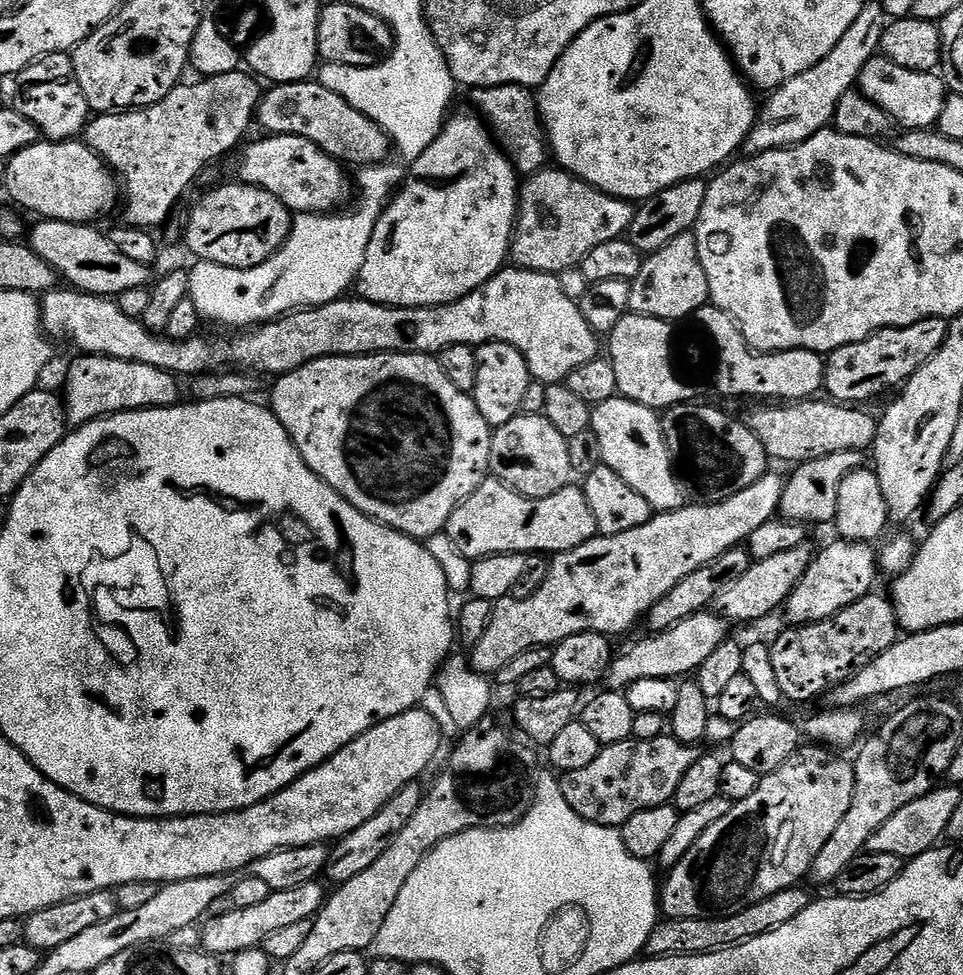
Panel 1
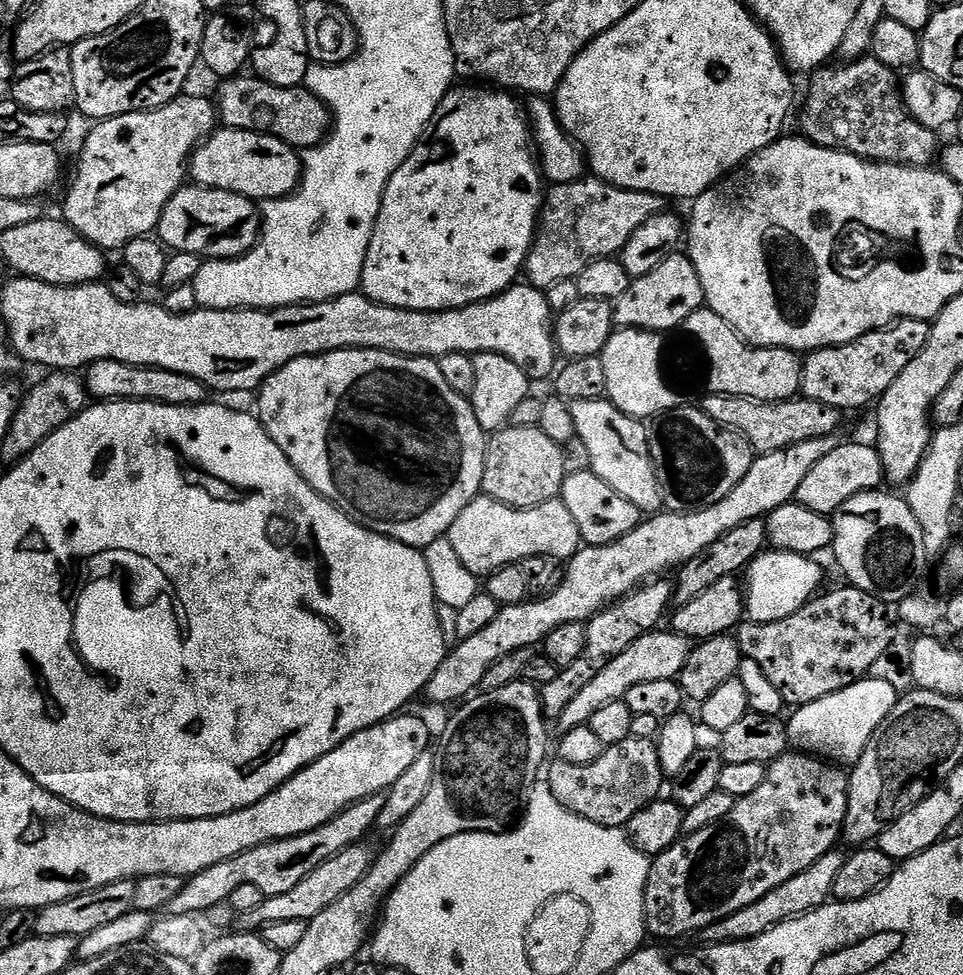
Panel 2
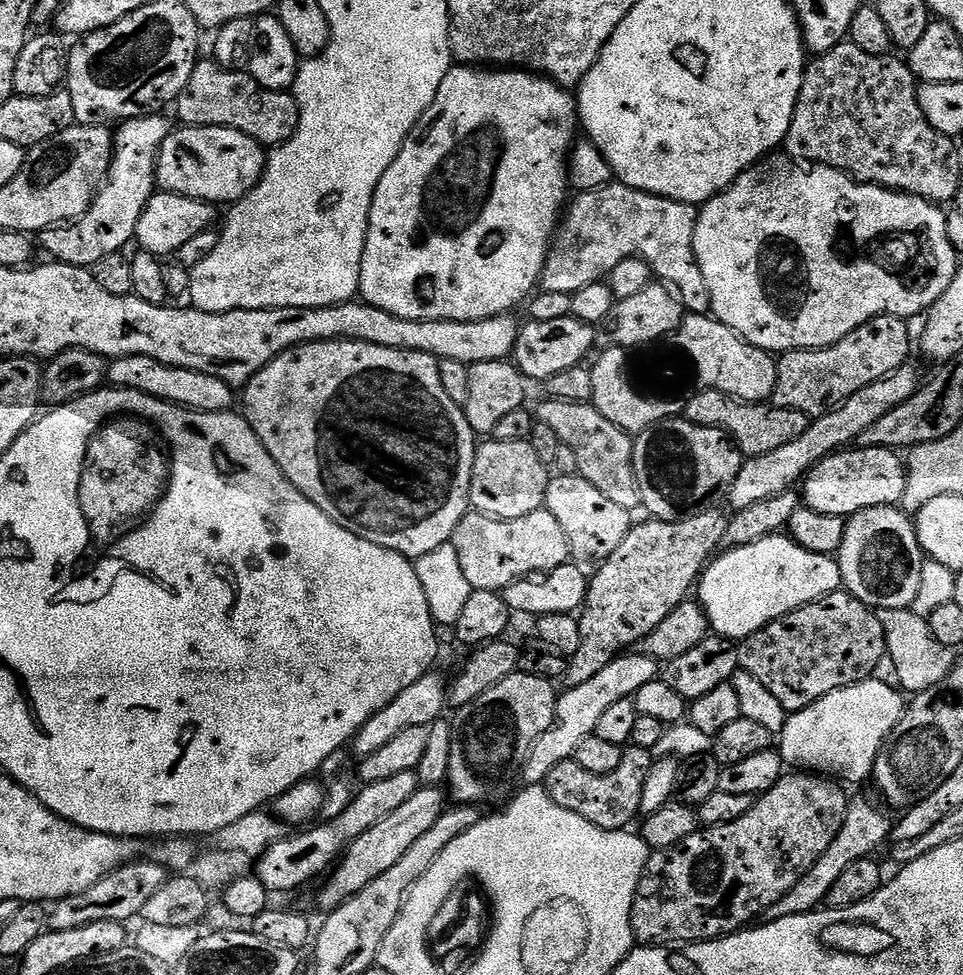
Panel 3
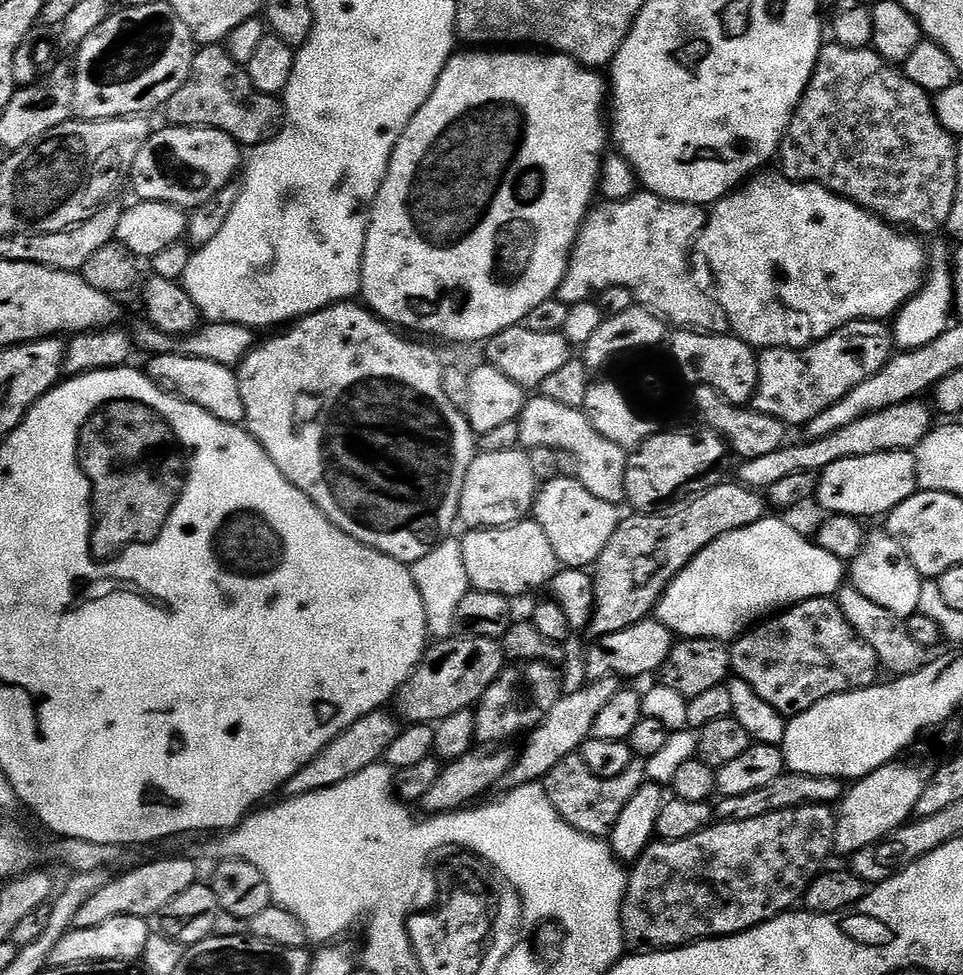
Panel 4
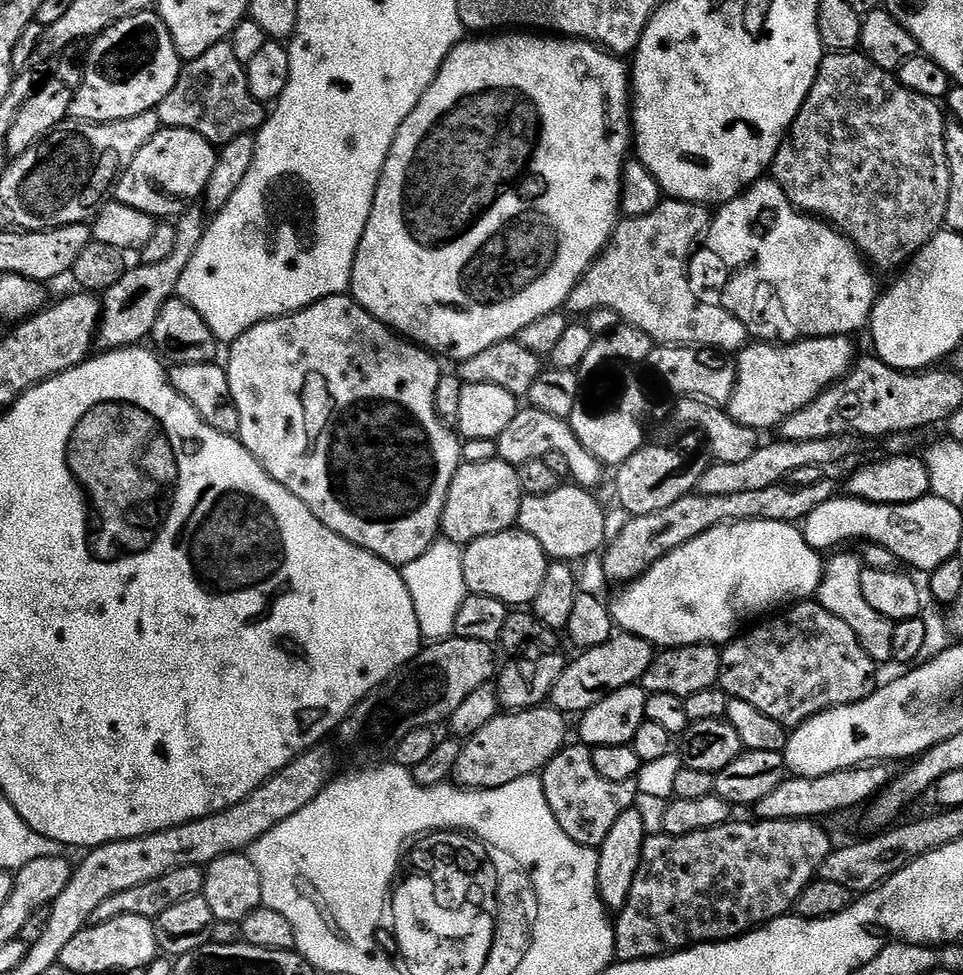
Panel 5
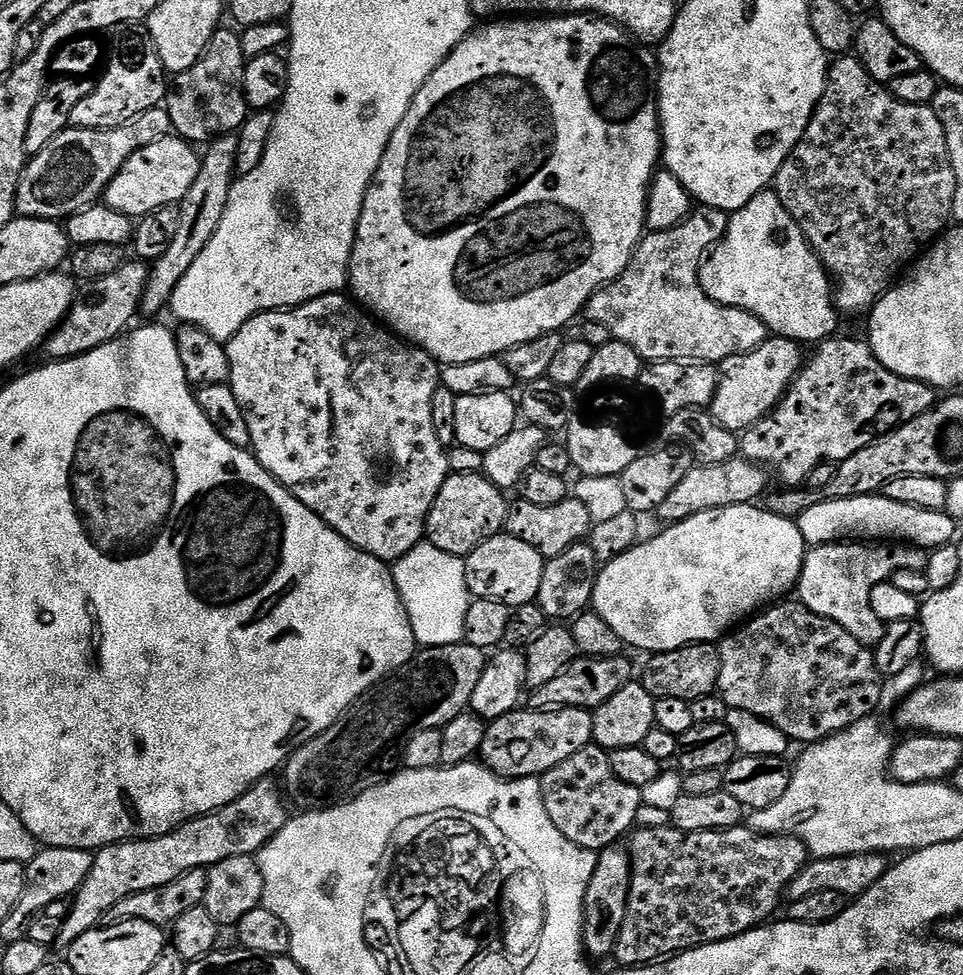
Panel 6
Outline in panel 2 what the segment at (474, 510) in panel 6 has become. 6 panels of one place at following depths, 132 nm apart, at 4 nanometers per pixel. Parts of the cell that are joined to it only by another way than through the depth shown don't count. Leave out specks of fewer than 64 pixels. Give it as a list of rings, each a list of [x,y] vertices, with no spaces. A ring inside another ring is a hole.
[[[509,426],[491,433],[487,441],[488,449],[484,455],[484,473],[480,483],[483,495],[511,508],[533,508],[559,497],[564,478],[569,473],[564,461],[564,448],[551,438],[546,438],[540,427]]]

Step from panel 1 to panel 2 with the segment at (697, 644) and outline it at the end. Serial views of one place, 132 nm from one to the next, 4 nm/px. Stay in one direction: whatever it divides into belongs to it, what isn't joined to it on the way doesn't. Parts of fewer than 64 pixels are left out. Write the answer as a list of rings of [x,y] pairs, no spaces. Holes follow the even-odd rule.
[[[657,630],[638,638],[614,662],[606,665],[596,677],[582,689],[582,691],[571,700],[570,706],[560,716],[558,724],[564,732],[574,730],[578,726],[590,722],[602,706],[610,706],[610,702],[618,702],[624,698],[624,695],[633,688],[639,686],[641,682],[659,682],[661,678],[674,680],[679,677],[682,666],[686,666],[686,658],[690,658],[694,644],[686,636],[679,636],[678,633],[671,630]]]

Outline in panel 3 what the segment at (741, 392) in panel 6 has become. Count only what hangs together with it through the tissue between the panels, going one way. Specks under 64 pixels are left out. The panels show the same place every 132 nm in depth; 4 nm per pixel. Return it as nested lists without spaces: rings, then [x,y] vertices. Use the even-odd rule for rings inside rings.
[[[879,316],[828,348],[783,353],[776,362],[772,407],[798,410],[810,418],[825,416],[858,390],[894,374],[909,363],[912,348],[914,352],[914,336],[908,333],[908,324],[907,319],[898,316]]]

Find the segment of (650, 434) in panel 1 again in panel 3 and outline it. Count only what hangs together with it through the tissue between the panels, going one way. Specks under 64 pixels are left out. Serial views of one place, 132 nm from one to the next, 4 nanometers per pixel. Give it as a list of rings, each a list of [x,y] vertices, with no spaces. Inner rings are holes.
[[[544,398],[540,404],[539,423],[550,426],[562,444],[574,450],[574,458],[578,458],[578,473],[586,478],[586,482],[594,482],[606,498],[623,508],[631,509],[641,505],[638,482],[632,465],[633,437],[623,432],[614,422],[606,422],[602,414],[592,407],[591,403],[575,404],[569,400],[553,400]]]

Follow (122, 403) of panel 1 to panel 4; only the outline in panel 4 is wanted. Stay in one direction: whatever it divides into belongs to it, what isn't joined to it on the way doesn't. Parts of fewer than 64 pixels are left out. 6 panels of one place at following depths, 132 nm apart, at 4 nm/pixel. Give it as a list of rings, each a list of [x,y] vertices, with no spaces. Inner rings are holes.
[[[178,350],[161,352],[149,360],[152,361],[146,365],[148,377],[164,391],[198,406],[203,412],[214,414],[214,418],[222,422],[244,424],[246,406],[242,403],[242,390],[238,390],[238,378],[232,368],[222,366],[218,362],[210,362],[206,358],[183,356]]]

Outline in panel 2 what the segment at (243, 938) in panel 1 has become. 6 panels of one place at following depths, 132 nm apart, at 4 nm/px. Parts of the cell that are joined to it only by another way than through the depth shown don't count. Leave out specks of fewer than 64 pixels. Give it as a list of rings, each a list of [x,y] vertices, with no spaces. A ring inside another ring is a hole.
[[[368,842],[350,846],[342,854],[330,858],[330,862],[322,862],[322,866],[318,866],[318,870],[314,870],[314,874],[302,878],[302,882],[298,882],[298,886],[294,886],[294,890],[286,890],[286,894],[281,896],[269,896],[264,899],[262,906],[258,906],[258,910],[243,913],[238,920],[239,927],[244,927],[241,928],[244,930],[262,930],[267,924],[274,922],[310,921],[318,918],[318,914],[322,914],[322,910],[326,910],[326,906],[338,902],[338,898],[342,898],[344,894],[354,890],[354,886],[358,886],[358,882],[362,882],[362,878],[370,870],[373,859],[374,849],[372,850]]]

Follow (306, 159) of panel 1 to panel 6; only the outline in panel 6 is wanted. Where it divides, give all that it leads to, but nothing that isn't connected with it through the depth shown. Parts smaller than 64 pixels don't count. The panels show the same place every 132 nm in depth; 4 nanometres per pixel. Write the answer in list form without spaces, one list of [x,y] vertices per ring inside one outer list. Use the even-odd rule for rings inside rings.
[[[175,134],[150,142],[150,146],[142,146],[142,150],[135,152],[109,182],[102,197],[103,203],[133,218],[150,214],[167,204],[179,205],[186,190],[194,186],[194,178],[198,178],[202,156],[192,148],[195,147],[189,141]]]

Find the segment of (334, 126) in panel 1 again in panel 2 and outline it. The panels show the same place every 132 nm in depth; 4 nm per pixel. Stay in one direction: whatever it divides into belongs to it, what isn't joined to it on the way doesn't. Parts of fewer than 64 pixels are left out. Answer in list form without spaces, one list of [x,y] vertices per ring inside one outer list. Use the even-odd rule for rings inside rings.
[[[237,74],[225,79],[214,95],[218,120],[225,128],[245,128],[286,142],[291,148],[307,150],[323,144],[332,127],[328,107],[310,89],[279,88],[259,78],[247,80],[247,75]]]

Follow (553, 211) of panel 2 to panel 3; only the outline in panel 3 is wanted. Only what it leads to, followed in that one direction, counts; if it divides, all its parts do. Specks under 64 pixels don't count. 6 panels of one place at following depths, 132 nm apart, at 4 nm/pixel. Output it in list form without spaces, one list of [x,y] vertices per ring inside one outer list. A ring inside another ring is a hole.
[[[619,182],[579,193],[575,199],[573,204],[571,201],[567,205],[554,243],[544,260],[539,283],[543,291],[572,294],[582,290],[582,286],[601,283],[624,259],[638,259],[649,264],[657,281],[675,289],[689,313],[707,313],[711,309],[710,290],[706,290],[706,278],[702,278],[694,254],[694,226],[698,212],[693,205],[655,196]]]

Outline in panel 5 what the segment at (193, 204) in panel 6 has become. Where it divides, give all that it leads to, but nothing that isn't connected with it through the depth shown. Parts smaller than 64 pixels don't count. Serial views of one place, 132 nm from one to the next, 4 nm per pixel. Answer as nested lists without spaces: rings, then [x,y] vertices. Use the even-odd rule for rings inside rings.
[[[203,207],[185,208],[175,221],[178,243],[174,245],[174,254],[170,254],[166,262],[137,263],[129,267],[128,273],[114,286],[110,286],[108,292],[103,293],[100,326],[96,329],[94,341],[97,349],[131,348],[143,345],[151,337],[154,322],[158,322],[159,311],[168,300],[176,296],[176,287],[182,278],[182,270],[190,266],[190,258],[194,258],[198,250],[198,242],[202,242],[209,223],[209,217]]]

